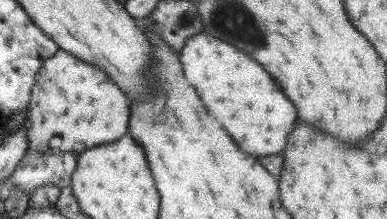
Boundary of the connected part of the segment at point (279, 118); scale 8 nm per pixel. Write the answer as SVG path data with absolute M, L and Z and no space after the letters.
M203 33L187 37L178 51L178 59L187 83L195 89L207 113L223 125L243 153L259 157L283 151L285 137L291 131L291 125L295 125L295 109L253 59Z

